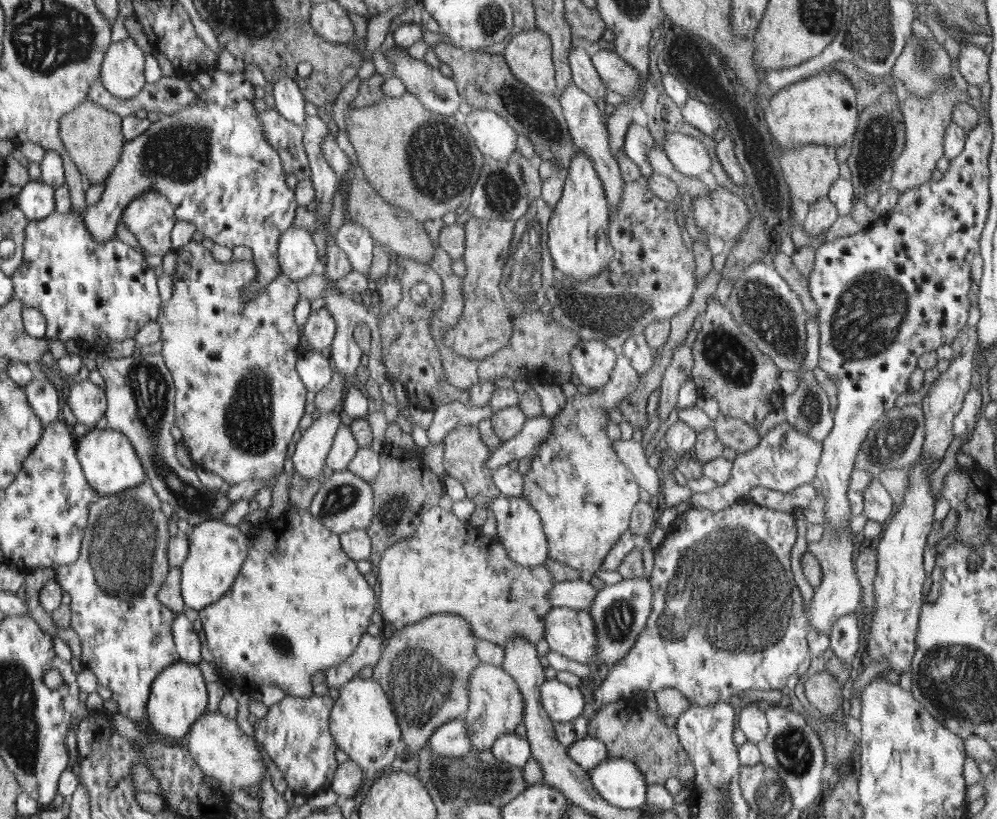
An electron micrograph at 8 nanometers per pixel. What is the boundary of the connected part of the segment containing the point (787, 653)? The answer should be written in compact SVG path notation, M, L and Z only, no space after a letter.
M750 496L739 498L729 507L720 512L714 512L707 508L690 508L679 514L672 524L666 529L666 540L660 548L654 552L654 566L649 581L653 588L652 612L650 613L646 626L638 635L633 649L619 660L609 670L604 670L603 681L598 687L594 687L594 700L592 703L593 714L588 714L592 720L597 710L620 698L631 698L634 690L650 690L656 692L663 688L675 688L679 690L691 704L708 706L716 703L725 703L735 695L743 695L750 688L758 690L772 690L786 685L788 676L792 674L802 675L810 666L811 655L808 643L811 639L808 617L804 609L804 600L798 590L798 585L790 570L790 546L796 544L796 528L794 528L794 516L790 512L776 512L771 508L762 507L754 503Z

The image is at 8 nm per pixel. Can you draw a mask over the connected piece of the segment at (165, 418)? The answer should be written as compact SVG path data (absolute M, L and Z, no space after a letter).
M134 350L133 355L130 357L120 357L120 358L110 358L106 355L99 354L95 358L98 370L104 379L105 384L105 394L107 397L107 411L105 412L105 416L107 418L107 426L111 429L120 431L127 435L129 441L133 443L135 447L138 457L140 457L141 462L143 463L146 470L146 478L150 483L150 486L153 486L153 489L156 490L158 496L161 497L162 502L168 502L170 506L173 506L174 513L177 515L177 518L182 518L182 520L186 520L189 524L189 528L195 527L197 524L203 523L204 521L220 519L222 518L222 514L226 512L230 506L235 503L231 502L228 497L228 487L230 486L228 483L224 483L220 489L210 489L210 486L206 486L206 482L202 482L202 474L198 474L198 470L188 469L186 466L182 466L182 458L178 458L178 434L174 434L174 425L177 421L177 385L174 382L173 375L169 370L169 367L165 363L165 359L159 353L154 355L145 355L141 353L140 350Z

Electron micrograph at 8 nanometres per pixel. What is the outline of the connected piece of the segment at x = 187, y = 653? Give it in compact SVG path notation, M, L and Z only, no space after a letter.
M179 613L172 624L173 638L177 647L177 654L180 660L197 665L202 660L202 650L200 649L200 636L192 627L192 622Z

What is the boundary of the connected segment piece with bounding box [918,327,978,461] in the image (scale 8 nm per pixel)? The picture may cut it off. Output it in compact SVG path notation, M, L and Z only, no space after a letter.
M965 327L954 340L952 346L953 356L950 359L950 365L940 377L932 383L928 393L923 400L922 408L925 419L925 439L919 460L931 458L936 461L937 458L943 458L944 453L948 450L953 436L953 420L962 410L964 398L970 392L970 378L972 378L972 357L977 350L978 338L975 328Z

